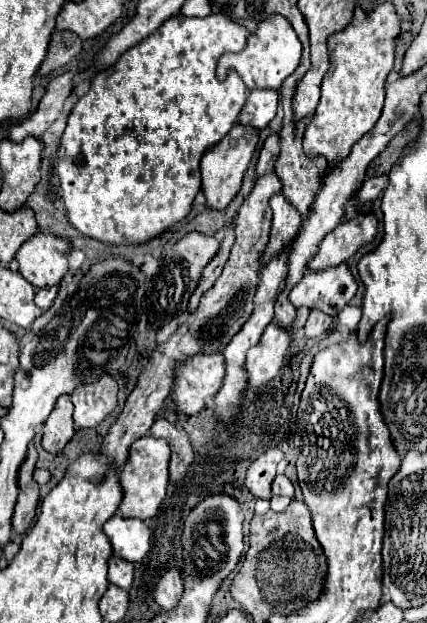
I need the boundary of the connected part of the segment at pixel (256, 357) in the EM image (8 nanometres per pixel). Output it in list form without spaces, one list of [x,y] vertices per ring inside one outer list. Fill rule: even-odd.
[[[298,309],[298,321],[296,327],[286,331],[280,329],[276,323],[270,323],[266,331],[262,333],[258,345],[254,345],[246,355],[246,373],[248,373],[248,389],[266,385],[276,377],[276,373],[282,367],[286,349],[292,341],[292,335],[306,323],[308,309]]]

